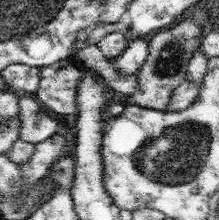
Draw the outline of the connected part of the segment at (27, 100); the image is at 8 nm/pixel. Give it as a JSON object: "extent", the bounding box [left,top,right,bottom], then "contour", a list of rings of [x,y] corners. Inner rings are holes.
{"extent":[18,93,57,143],"contour":[[[21,93],[18,102],[20,115],[20,140],[28,143],[40,143],[53,137],[57,133],[56,119],[52,119],[42,104],[33,95]]]}

